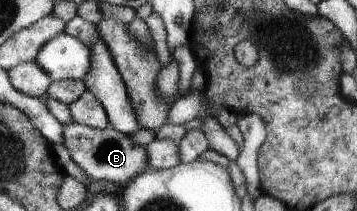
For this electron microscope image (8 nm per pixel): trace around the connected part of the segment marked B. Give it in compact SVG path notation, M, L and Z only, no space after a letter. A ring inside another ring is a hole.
M70 122L62 126L62 138L64 138L62 146L68 150L70 158L80 166L86 176L94 180L102 180L112 186L115 186L118 181L124 184L148 167L144 146L136 146L130 140L130 136L120 134L110 127L93 129Z

